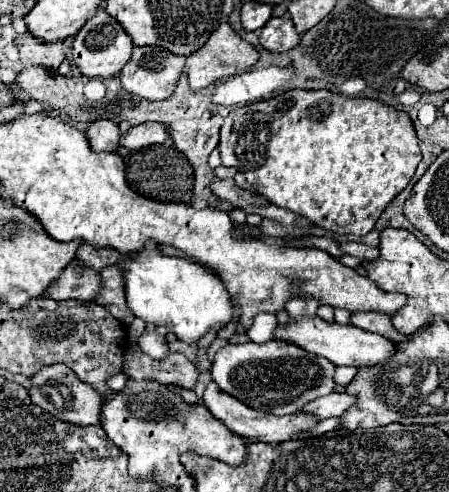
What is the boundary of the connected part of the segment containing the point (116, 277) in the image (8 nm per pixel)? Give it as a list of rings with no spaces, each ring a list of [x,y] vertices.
[[[109,266],[101,270],[103,276],[103,284],[105,290],[95,298],[97,304],[105,306],[121,324],[129,326],[135,316],[127,306],[127,298],[125,298],[125,270],[121,270],[119,266]]]

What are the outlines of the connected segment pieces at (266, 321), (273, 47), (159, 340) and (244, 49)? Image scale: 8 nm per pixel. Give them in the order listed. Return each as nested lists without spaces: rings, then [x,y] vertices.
[[[259,314],[253,326],[249,328],[247,336],[253,342],[267,342],[267,340],[273,340],[275,330],[277,330],[277,318],[273,314]]]
[[[289,16],[281,18],[269,18],[269,22],[263,26],[259,42],[269,52],[285,52],[299,44],[299,34],[293,26],[293,20]]]
[[[145,332],[145,334],[139,336],[137,342],[139,342],[139,348],[147,356],[151,356],[153,360],[163,360],[163,358],[167,358],[171,354],[165,336],[159,336],[157,332]]]
[[[221,24],[211,34],[211,38],[205,42],[205,46],[187,58],[189,86],[193,92],[199,92],[199,90],[215,84],[217,80],[223,80],[223,78],[235,76],[237,72],[243,72],[245,68],[257,64],[257,60],[259,60],[259,52],[249,42],[245,42],[229,24]]]

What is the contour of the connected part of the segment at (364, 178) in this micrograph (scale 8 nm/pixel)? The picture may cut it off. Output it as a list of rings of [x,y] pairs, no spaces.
[[[287,90],[275,98],[235,108],[221,126],[221,162],[245,174],[247,182],[275,206],[305,216],[335,232],[365,236],[385,206],[409,184],[421,150],[407,112],[371,98],[347,98],[329,90]]]

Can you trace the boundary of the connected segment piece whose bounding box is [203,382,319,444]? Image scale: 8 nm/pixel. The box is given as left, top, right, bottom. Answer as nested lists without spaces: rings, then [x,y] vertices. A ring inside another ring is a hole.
[[[209,382],[209,386],[205,388],[203,394],[203,404],[211,410],[211,414],[215,418],[219,418],[229,430],[233,430],[235,434],[249,438],[249,440],[259,440],[259,442],[267,442],[267,444],[279,444],[279,442],[287,442],[297,438],[303,432],[309,432],[311,428],[315,428],[319,424],[319,418],[313,418],[313,414],[305,414],[305,412],[297,412],[293,416],[273,416],[273,414],[265,414],[265,412],[257,412],[249,406],[245,406],[243,402],[237,402],[237,398],[233,398],[231,394],[225,394],[215,382]]]

